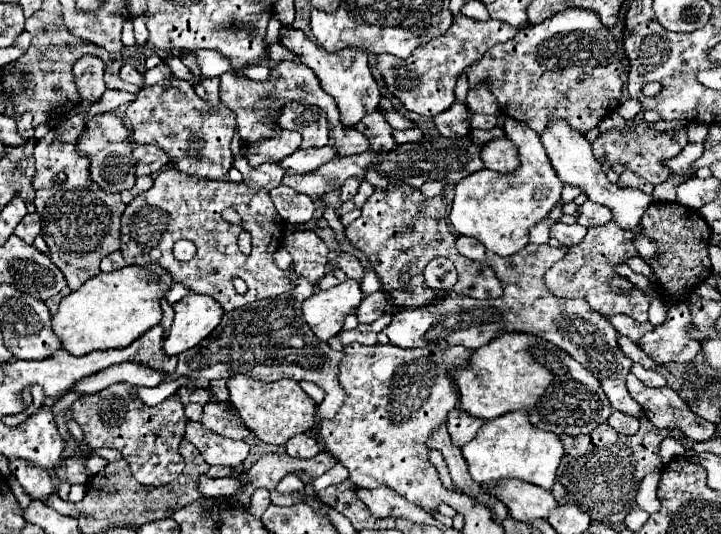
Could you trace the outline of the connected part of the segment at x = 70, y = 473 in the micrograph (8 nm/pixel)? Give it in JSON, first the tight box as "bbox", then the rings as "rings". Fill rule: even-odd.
{"bbox":[56,461,92,484],"rings":[[[62,461],[56,468],[56,476],[70,484],[88,484],[92,473],[86,470],[83,461]]]}

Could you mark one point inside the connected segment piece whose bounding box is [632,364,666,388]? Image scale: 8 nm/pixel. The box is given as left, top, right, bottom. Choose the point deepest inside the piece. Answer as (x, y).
(649, 377)

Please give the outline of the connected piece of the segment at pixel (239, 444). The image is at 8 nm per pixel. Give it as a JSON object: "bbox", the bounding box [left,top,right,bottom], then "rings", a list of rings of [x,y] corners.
{"bbox":[184,420,250,468],"rings":[[[192,420],[186,424],[184,436],[188,442],[192,442],[200,450],[202,458],[208,464],[236,468],[246,460],[248,450],[250,450],[250,446],[244,440],[230,440],[230,438],[218,436],[218,434],[202,428],[200,422],[192,422]]]}

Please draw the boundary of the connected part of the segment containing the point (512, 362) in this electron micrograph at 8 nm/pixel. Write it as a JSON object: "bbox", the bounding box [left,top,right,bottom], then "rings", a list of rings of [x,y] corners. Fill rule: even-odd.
{"bbox":[448,332,612,434],"rings":[[[504,332],[490,344],[472,352],[466,366],[450,368],[448,374],[458,386],[460,406],[466,414],[482,420],[506,412],[526,410],[534,428],[554,434],[588,434],[608,420],[612,406],[600,382],[564,350],[528,332]]]}

